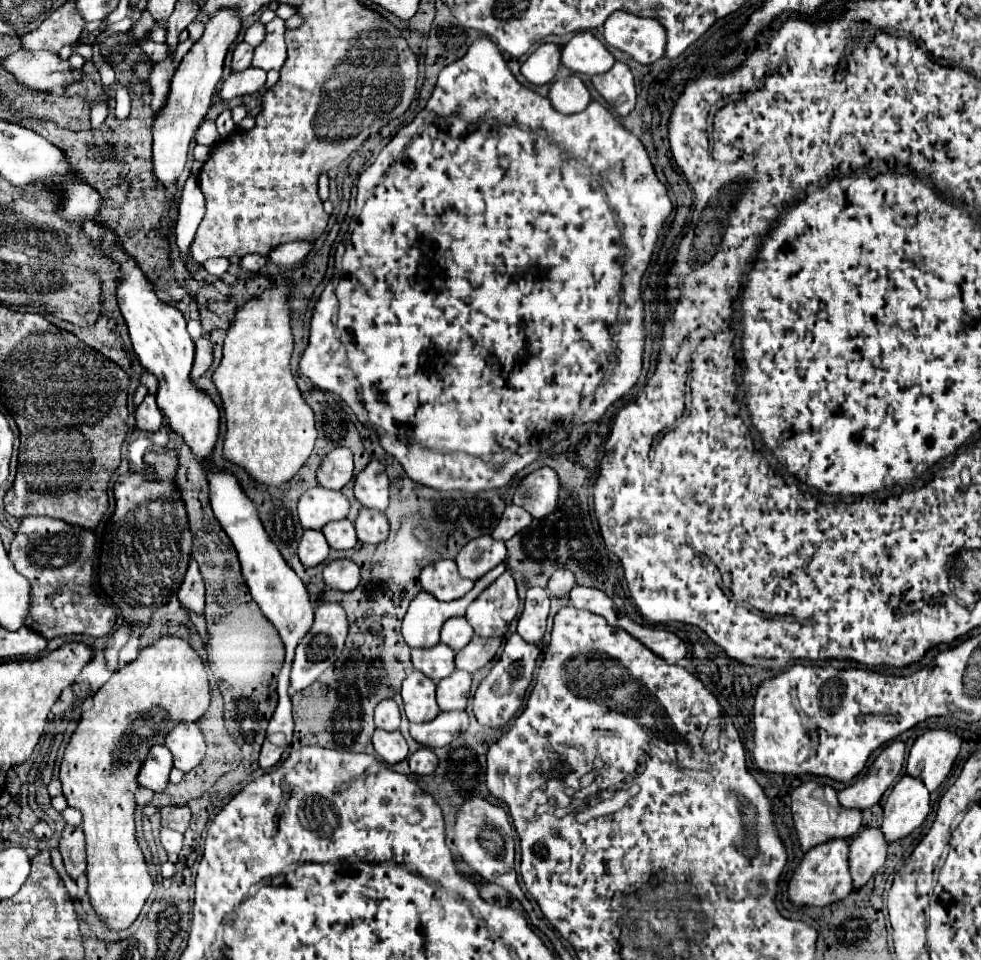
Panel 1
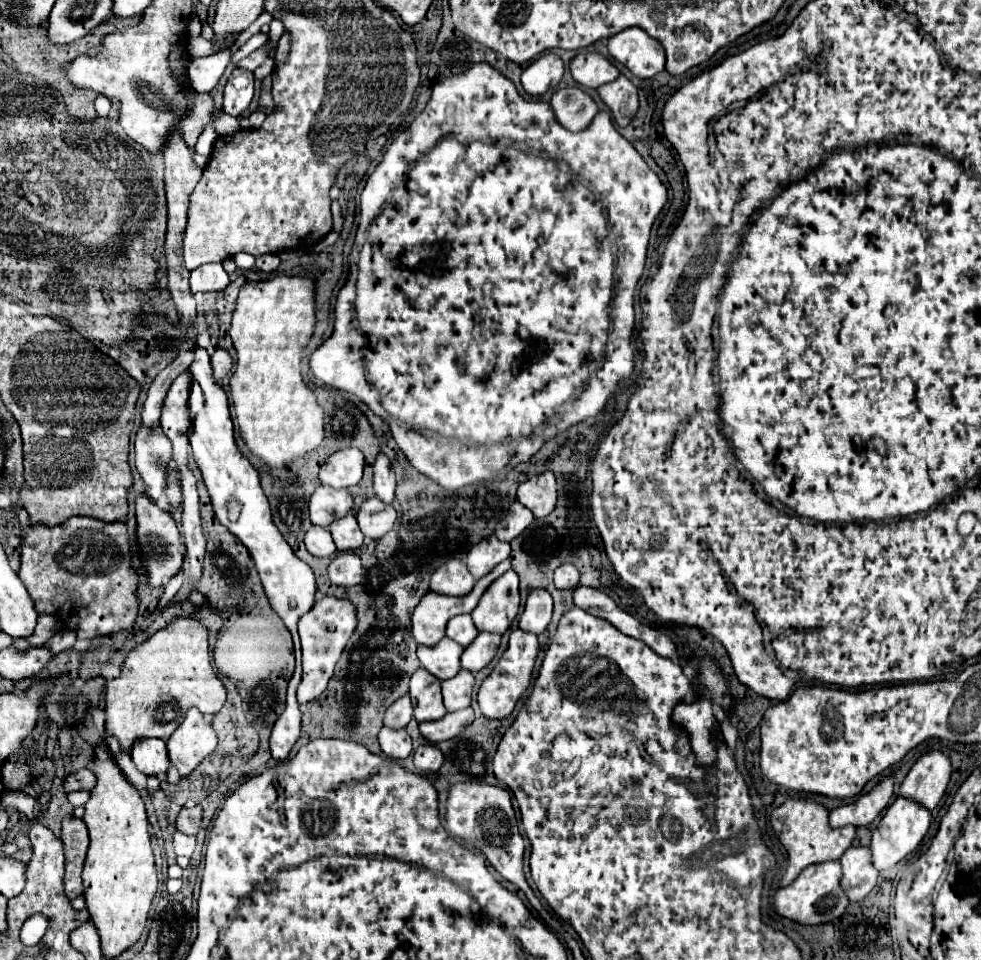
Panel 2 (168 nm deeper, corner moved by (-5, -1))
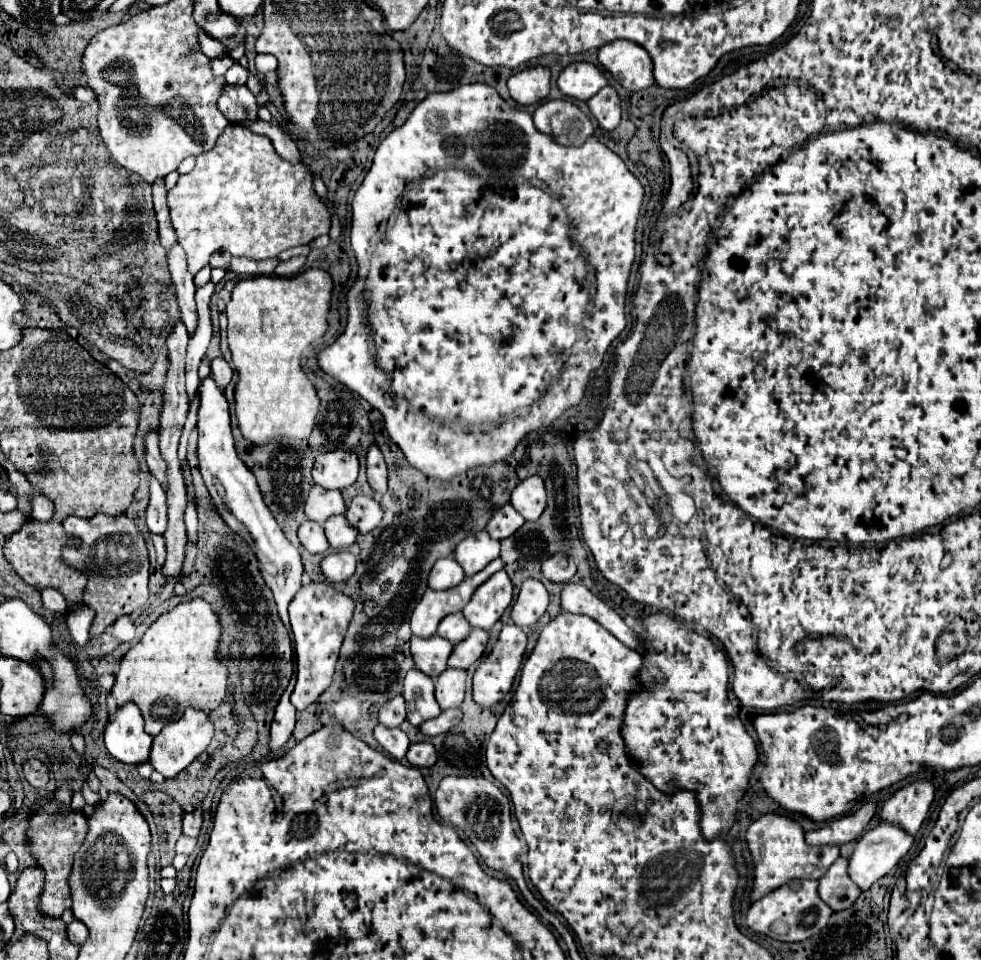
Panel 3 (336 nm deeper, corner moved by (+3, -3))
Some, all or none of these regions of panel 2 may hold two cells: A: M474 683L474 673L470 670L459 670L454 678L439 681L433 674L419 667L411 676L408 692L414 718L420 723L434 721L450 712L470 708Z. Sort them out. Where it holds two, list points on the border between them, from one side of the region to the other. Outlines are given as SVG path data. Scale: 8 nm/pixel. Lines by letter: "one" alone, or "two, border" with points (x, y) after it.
A: two, border (442, 681), (440, 683), (441, 698), (447, 713)

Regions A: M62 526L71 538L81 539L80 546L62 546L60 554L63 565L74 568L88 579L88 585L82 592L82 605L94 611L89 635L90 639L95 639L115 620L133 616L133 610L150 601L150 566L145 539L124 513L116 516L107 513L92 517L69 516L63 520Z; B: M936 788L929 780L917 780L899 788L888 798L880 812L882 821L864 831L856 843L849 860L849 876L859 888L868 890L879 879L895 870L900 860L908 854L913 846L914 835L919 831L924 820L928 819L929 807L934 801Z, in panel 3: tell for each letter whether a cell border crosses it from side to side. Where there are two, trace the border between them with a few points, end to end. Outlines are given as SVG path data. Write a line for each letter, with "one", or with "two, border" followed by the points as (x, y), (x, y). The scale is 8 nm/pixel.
A: one
B: two, border (882, 821), (898, 823), (913, 835)

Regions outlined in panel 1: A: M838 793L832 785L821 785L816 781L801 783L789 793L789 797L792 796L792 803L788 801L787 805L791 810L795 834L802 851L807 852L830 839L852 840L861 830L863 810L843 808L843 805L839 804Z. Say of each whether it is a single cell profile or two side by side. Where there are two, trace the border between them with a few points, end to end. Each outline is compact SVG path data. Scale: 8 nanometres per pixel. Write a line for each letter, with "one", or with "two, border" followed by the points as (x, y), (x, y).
A: one

